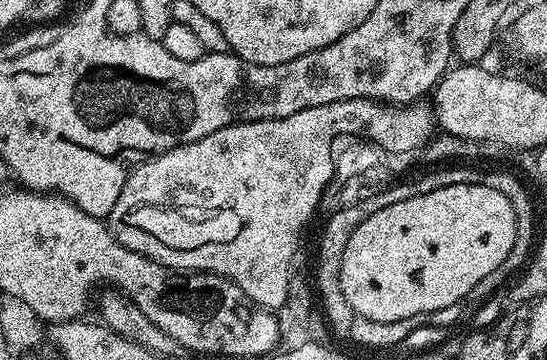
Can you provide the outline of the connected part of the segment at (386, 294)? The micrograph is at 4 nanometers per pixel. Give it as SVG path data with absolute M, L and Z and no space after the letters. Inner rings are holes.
M452 184L444 188L436 188L432 192L424 192L420 196L412 196L412 200L400 200L400 204L388 204L388 208L380 208L364 224L360 224L352 232L348 244L344 248L344 260L340 264L340 288L344 288L344 300L348 300L351 310L355 315L368 317L378 321L400 321L408 316L436 312L440 308L448 308L452 304L466 300L473 295L482 285L482 281L490 272L495 272L500 264L512 252L512 244L516 244L516 228L520 220L516 212L512 212L512 204L508 196L496 192L496 188L484 188L483 186L469 186L468 184Z

